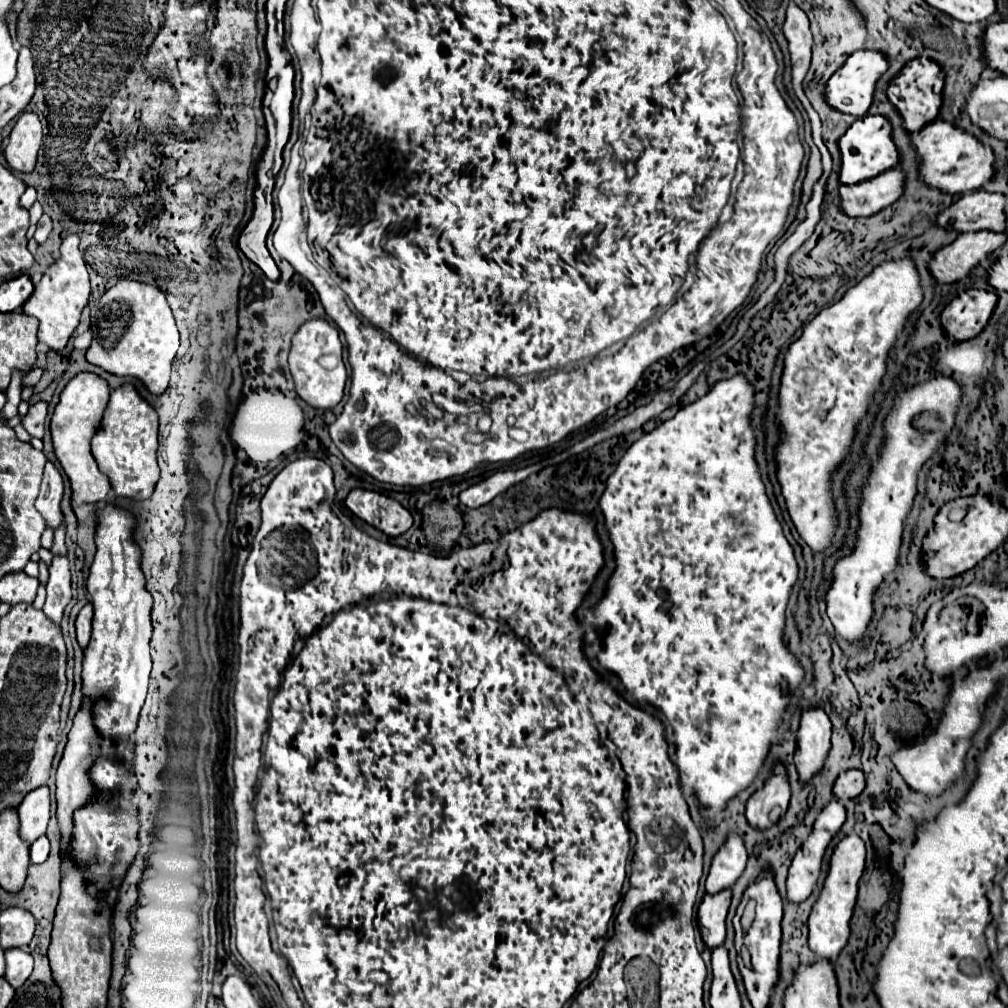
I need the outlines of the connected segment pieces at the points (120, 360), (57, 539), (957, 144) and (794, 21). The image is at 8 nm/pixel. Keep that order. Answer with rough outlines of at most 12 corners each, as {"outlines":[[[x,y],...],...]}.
{"outlines":[[[120,279],[92,307],[88,363],[168,389],[178,329],[158,287]],[[66,525],[54,531],[52,555],[66,555],[64,533]],[[956,125],[914,135],[920,179],[948,195],[990,181],[992,151]],[[790,3],[782,25],[792,63],[810,63],[806,13]]]}

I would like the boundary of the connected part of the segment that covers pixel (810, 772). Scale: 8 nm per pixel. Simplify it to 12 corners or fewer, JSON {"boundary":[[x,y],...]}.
{"boundary":[[824,709],[800,713],[794,763],[814,777],[830,751],[832,723]]}

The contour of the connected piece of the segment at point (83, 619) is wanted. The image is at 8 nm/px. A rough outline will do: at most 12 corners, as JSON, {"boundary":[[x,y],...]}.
{"boundary":[[92,605],[82,607],[76,619],[76,639],[82,649],[88,645],[92,627]]}

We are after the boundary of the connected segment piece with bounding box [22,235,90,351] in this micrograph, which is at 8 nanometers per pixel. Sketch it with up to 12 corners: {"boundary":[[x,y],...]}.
{"boundary":[[78,235],[22,305],[38,341],[66,347],[90,295]]}

